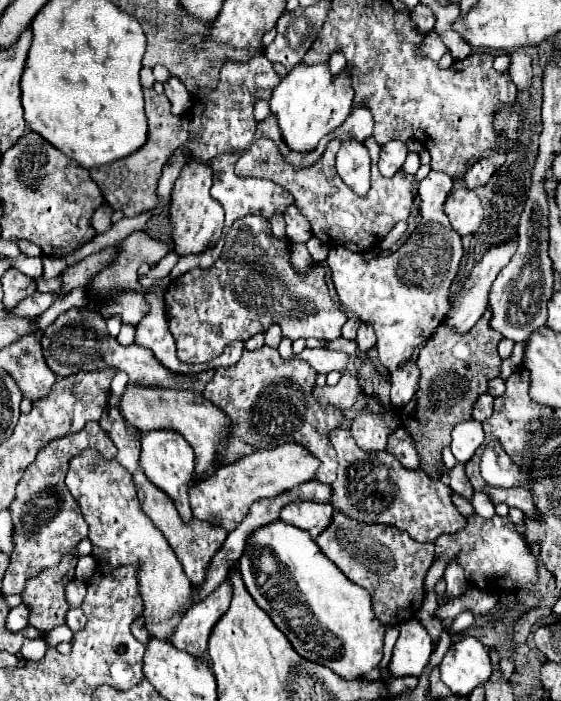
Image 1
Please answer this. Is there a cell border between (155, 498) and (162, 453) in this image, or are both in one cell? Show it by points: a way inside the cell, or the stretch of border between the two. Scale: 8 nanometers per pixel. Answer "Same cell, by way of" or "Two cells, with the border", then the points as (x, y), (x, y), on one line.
Two cells, with the border (140, 467), (143, 468), (147, 479), (150, 479), (152, 484), (166, 492), (172, 499), (180, 518), (185, 523), (190, 523), (194, 519)

